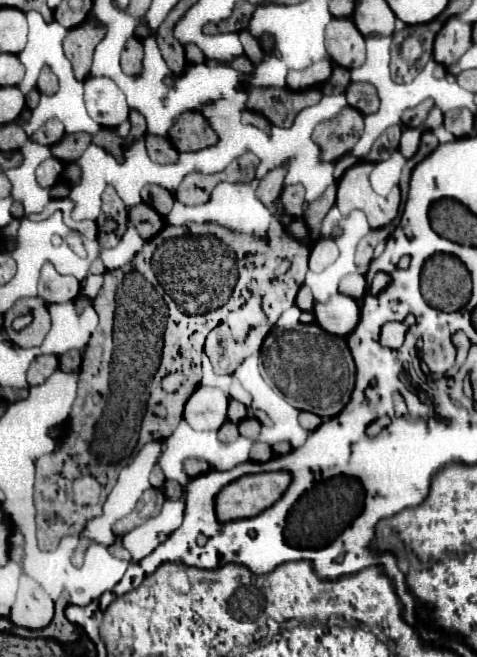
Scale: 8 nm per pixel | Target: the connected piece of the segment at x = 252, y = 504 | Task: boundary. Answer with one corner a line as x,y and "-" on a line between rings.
288,471
254,473
228,483
216,497
218,521
246,519
274,505
288,489
292,477

